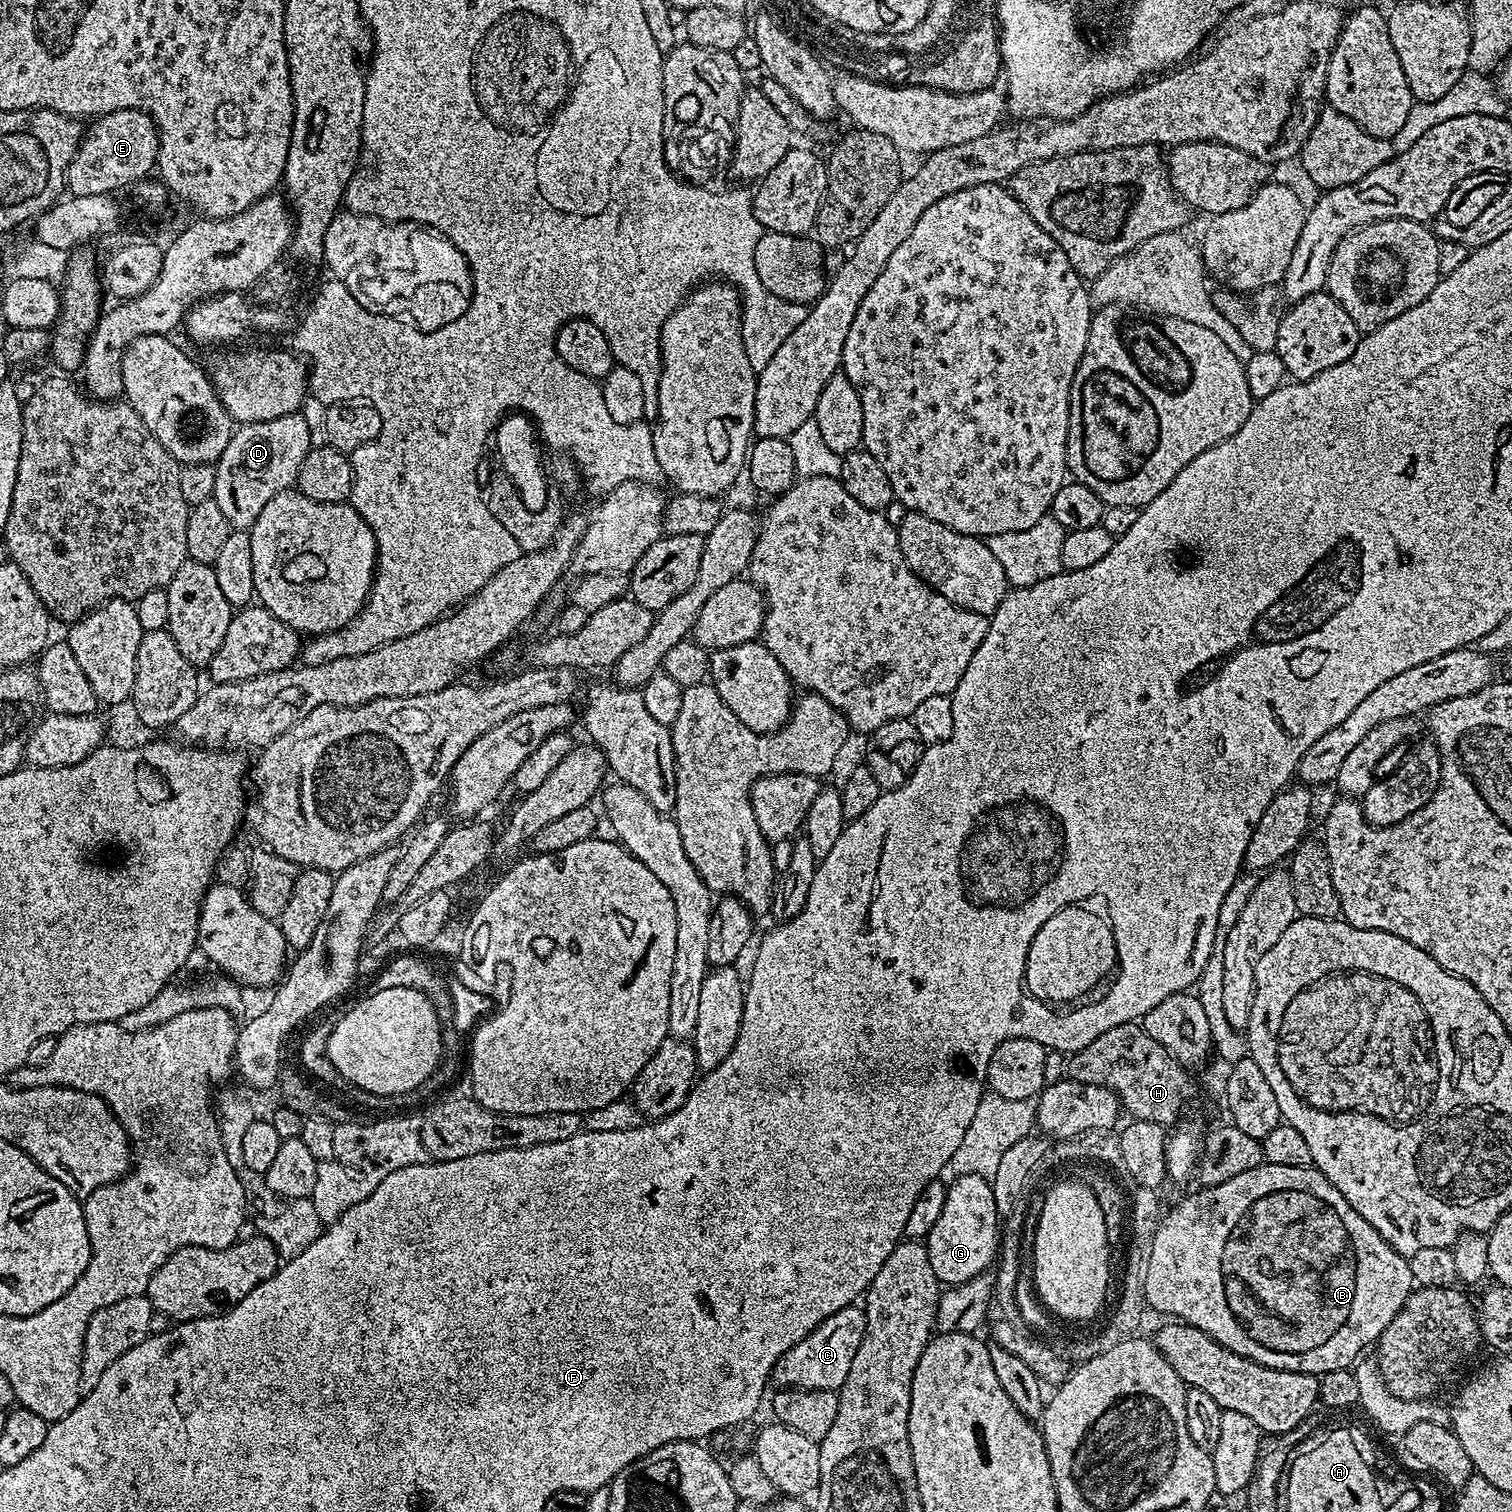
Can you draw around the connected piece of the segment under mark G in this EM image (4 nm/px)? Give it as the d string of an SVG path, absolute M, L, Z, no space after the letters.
M974 1174L955 1177L948 1184L946 1203L942 1206L942 1215L934 1222L934 1230L926 1237L930 1266L934 1266L934 1274L940 1279L941 1285L955 1286L970 1282L976 1276L983 1276L997 1263L1001 1247L1001 1225L997 1222L998 1213L991 1183L986 1178L978 1178Z

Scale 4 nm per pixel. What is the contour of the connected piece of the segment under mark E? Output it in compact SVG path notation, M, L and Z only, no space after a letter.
M127 108L95 117L87 125L78 150L64 175L67 191L73 196L111 196L127 184L143 181L148 171L156 168L160 133L156 124L142 110Z

